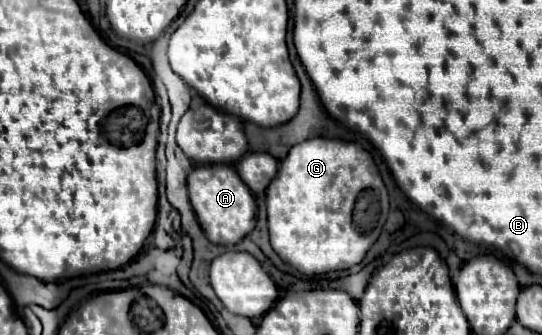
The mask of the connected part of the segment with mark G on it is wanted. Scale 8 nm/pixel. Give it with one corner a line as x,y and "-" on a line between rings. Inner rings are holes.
312,138
290,148
266,190
266,206
274,252
298,272
312,276
362,262
384,228
388,192
372,156
360,144

